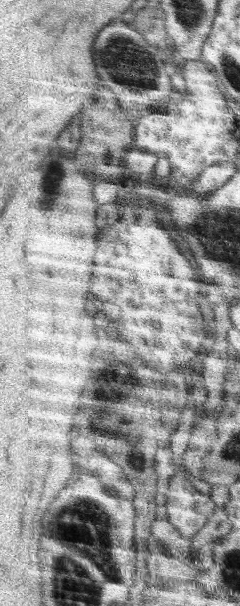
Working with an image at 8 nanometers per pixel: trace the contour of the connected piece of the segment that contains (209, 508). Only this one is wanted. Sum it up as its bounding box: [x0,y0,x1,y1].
[165,475,217,541]

